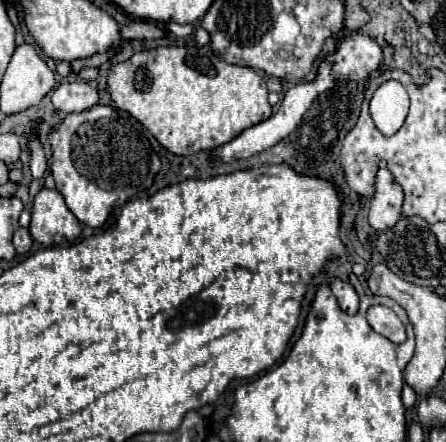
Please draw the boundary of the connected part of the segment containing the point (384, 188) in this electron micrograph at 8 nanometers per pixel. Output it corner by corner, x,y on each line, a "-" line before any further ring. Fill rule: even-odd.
380,169
376,173
376,193
372,197
368,221
376,235
386,233
400,219
402,205
402,189
392,183
392,175
388,169

